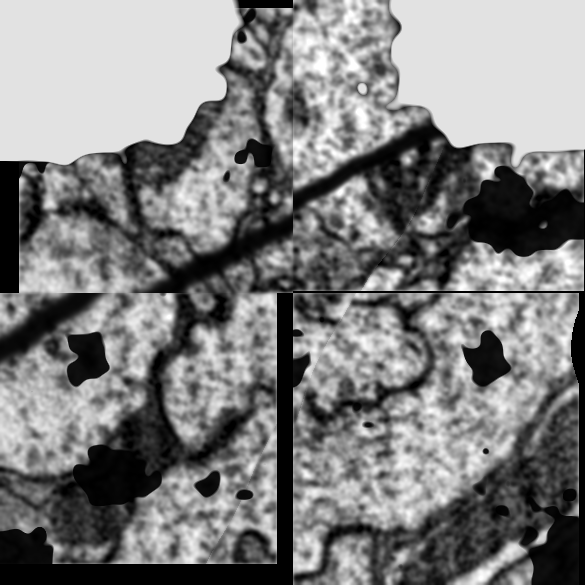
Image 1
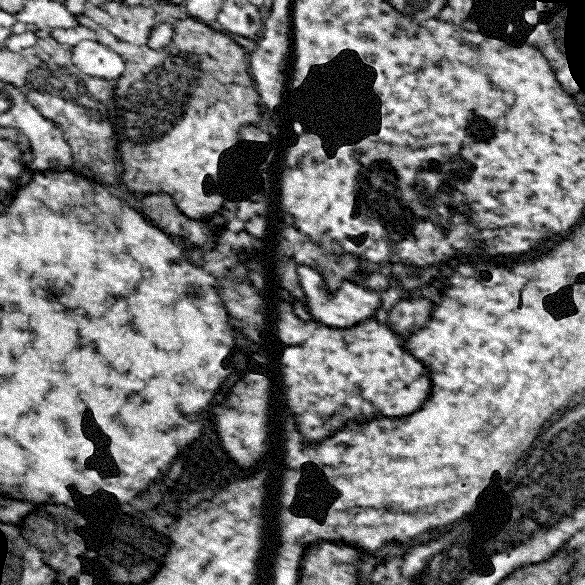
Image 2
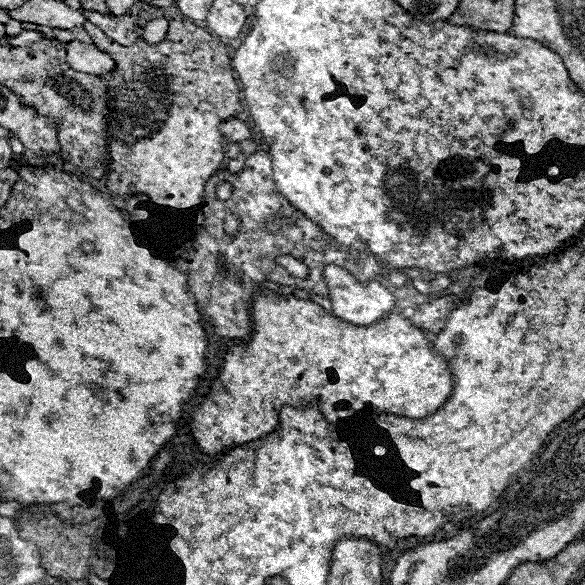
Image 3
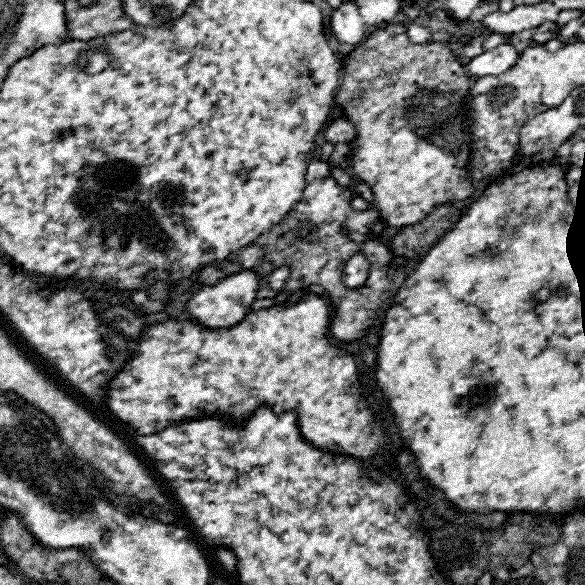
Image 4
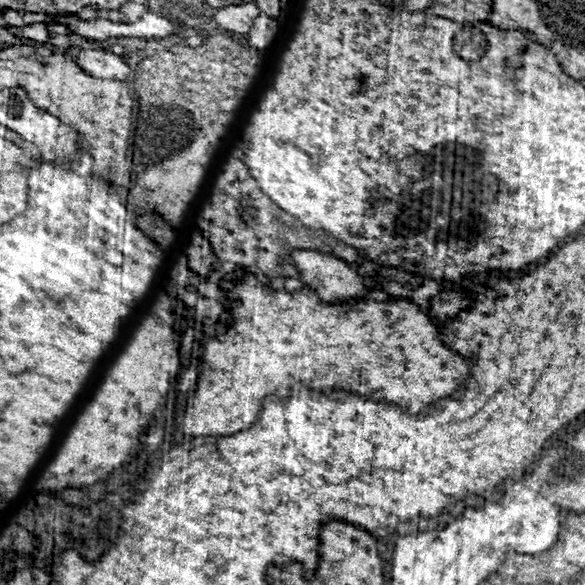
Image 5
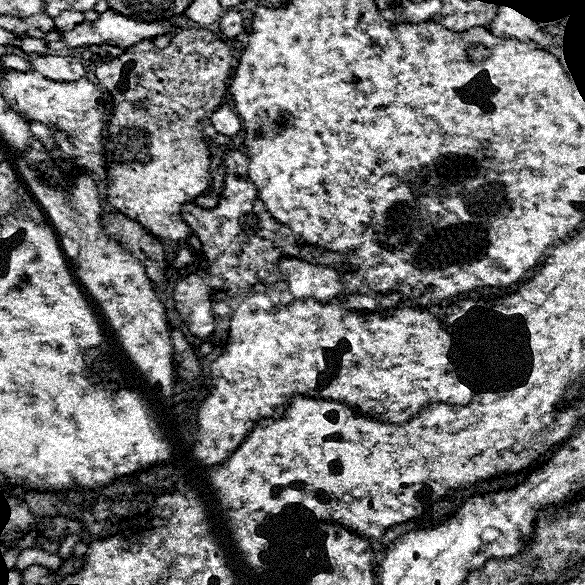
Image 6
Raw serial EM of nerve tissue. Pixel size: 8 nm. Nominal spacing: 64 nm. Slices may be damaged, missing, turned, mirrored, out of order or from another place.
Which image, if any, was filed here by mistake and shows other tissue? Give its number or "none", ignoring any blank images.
none

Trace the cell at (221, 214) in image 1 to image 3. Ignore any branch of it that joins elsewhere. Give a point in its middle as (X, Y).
(165, 142)

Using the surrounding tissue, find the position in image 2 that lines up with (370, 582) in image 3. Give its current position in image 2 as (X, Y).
(347, 580)

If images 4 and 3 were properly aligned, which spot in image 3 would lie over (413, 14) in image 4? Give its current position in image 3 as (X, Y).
(165, 9)

